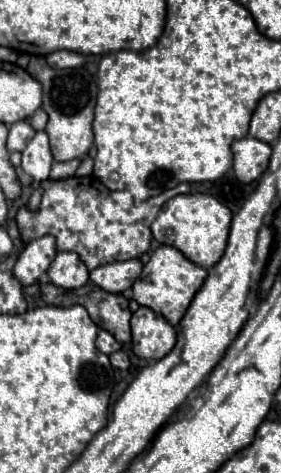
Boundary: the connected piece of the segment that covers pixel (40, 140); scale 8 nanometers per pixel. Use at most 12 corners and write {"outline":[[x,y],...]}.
{"outline":[[38,131],[22,151],[22,169],[36,183],[48,179],[54,157]]}

